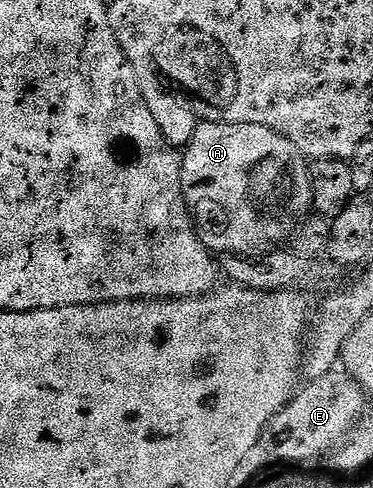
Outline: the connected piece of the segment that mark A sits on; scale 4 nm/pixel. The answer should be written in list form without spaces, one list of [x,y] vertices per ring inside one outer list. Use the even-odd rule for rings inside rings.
[[[220,121],[200,122],[181,158],[181,182],[189,216],[197,226],[203,244],[217,255],[237,253],[240,257],[254,259],[282,248],[313,209],[313,192],[309,189],[310,168],[310,162],[297,150],[295,143],[291,143],[291,139],[267,127],[226,125]],[[253,185],[258,193],[254,201]],[[261,208],[277,217],[261,217],[257,210]]]

